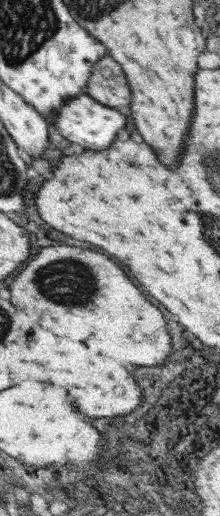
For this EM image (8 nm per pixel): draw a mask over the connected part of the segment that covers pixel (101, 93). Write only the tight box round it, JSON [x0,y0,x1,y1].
[87,55,132,110]

